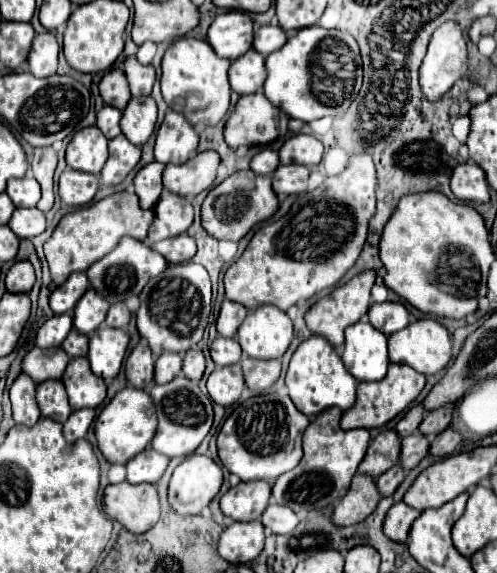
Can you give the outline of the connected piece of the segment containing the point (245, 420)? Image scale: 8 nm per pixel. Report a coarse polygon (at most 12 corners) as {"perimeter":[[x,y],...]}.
{"perimeter":[[261,394],[225,420],[221,464],[243,482],[293,470],[309,418]]}

